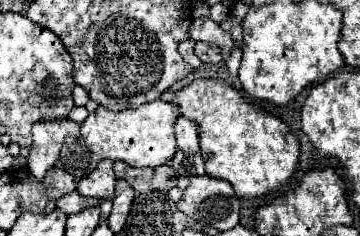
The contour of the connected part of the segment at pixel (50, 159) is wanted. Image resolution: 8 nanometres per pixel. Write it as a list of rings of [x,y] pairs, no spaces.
[[[69,118],[39,122],[31,130],[31,134],[33,134],[33,144],[27,156],[27,168],[37,180],[43,180],[45,172],[51,166],[55,166],[55,162],[59,160],[59,152],[65,138],[79,136],[79,124]]]

